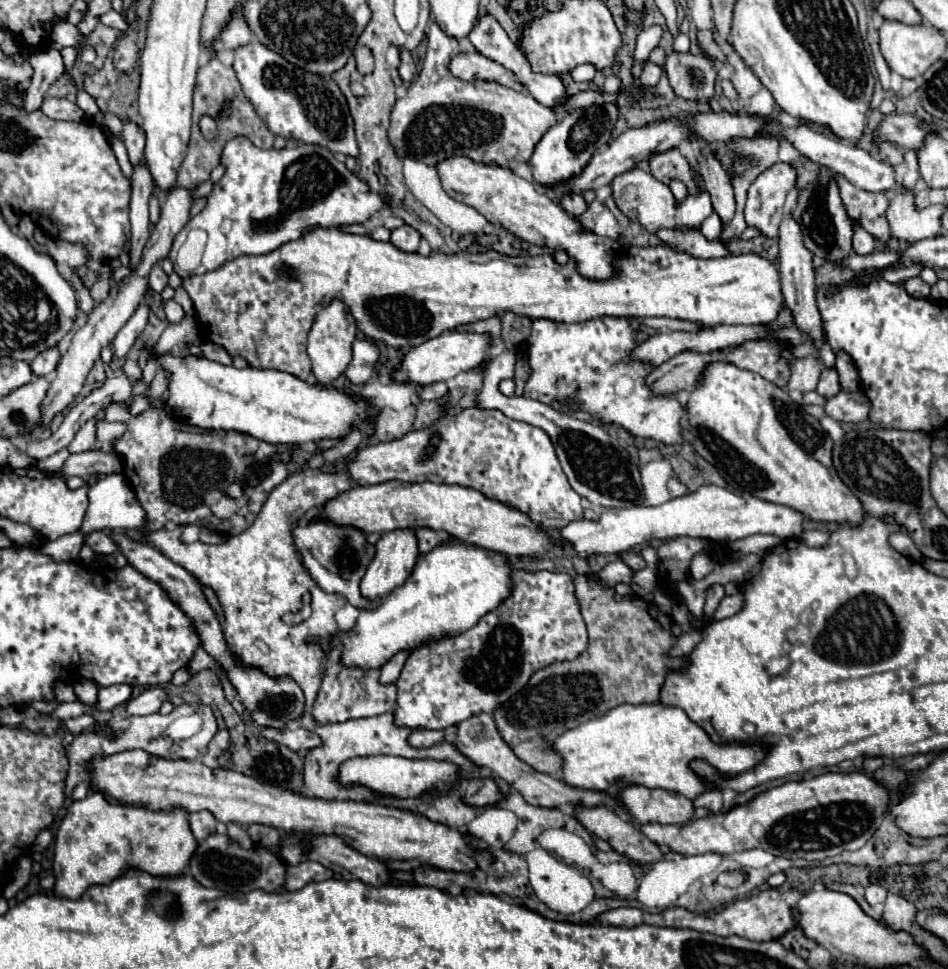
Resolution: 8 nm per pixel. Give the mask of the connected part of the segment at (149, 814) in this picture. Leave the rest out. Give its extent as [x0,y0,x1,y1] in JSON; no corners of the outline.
[54,791,196,899]

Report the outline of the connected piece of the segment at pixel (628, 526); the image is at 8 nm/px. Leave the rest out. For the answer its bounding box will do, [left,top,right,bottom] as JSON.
[560,485,804,555]

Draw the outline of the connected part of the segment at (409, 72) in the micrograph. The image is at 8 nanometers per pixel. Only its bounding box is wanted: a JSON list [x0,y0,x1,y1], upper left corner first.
[398,49,416,81]

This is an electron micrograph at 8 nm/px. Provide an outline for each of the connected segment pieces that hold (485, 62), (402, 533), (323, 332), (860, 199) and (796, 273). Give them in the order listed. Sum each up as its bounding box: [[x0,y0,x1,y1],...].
[[450,39,524,91],[360,529,420,599],[308,301,356,383],[838,179,890,243],[778,215,822,347]]

